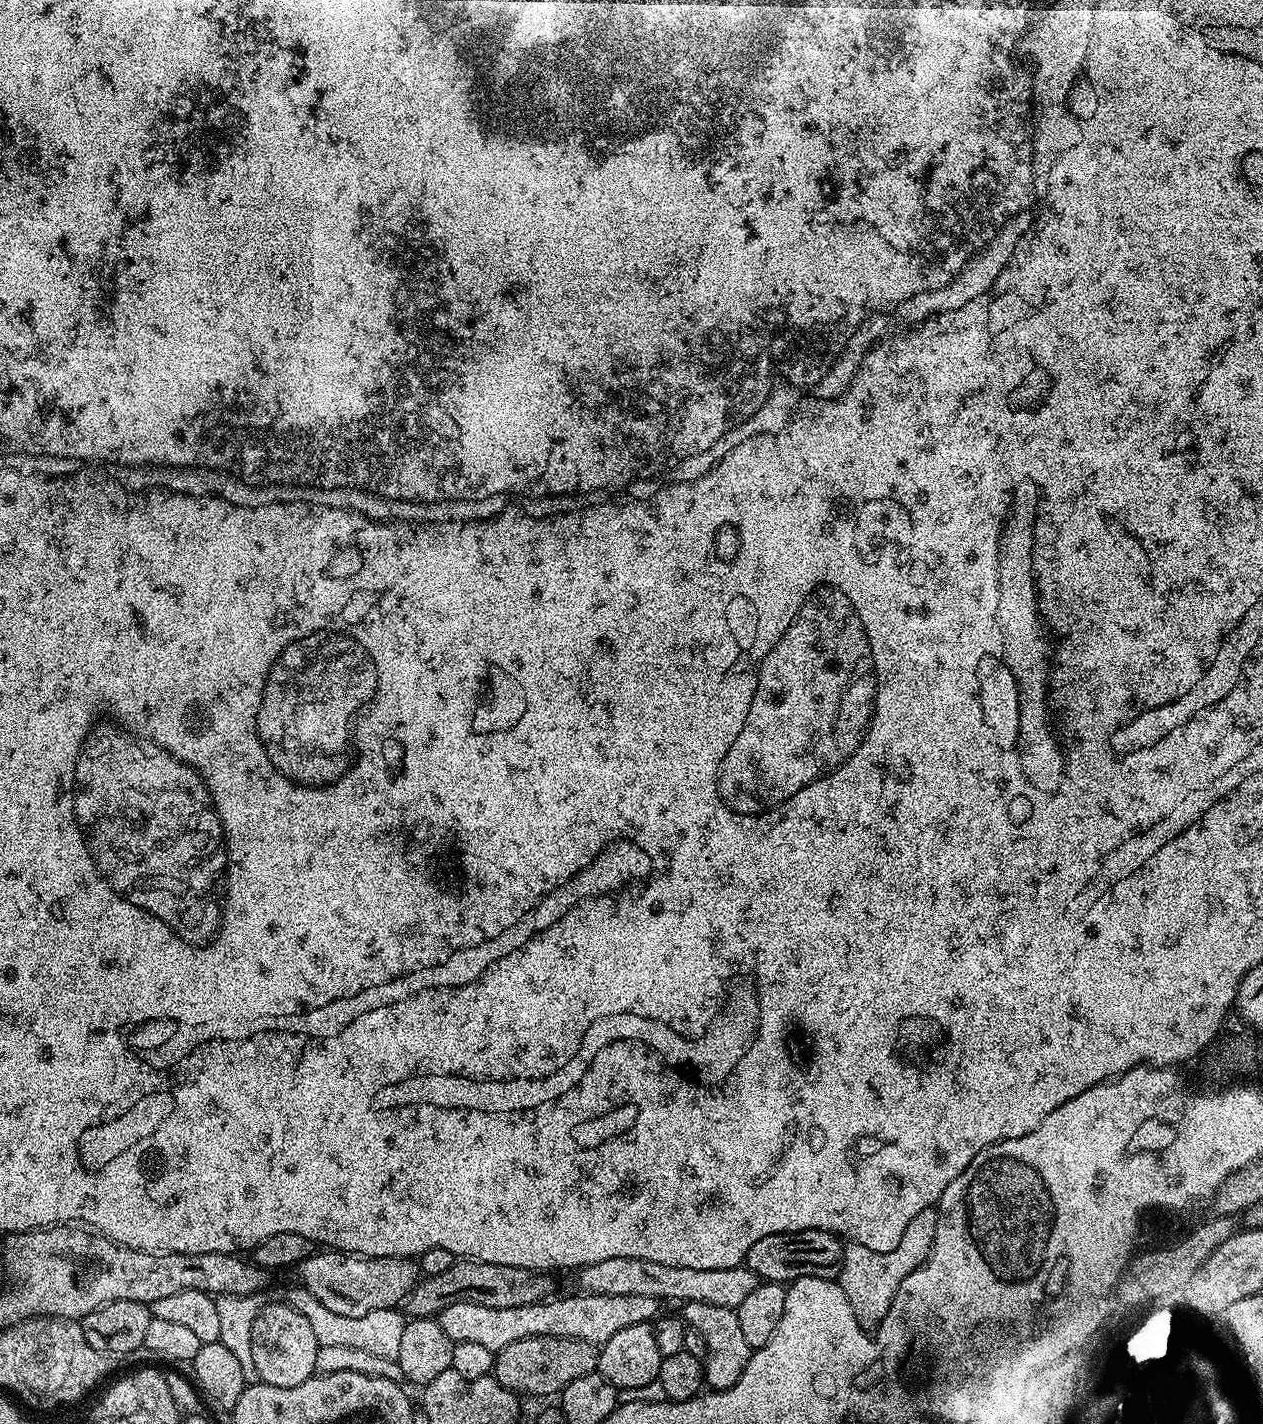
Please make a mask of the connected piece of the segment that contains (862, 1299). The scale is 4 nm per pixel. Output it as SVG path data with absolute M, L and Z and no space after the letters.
M935 1207L922 1210L906 1226L906 1234L902 1234L902 1242L894 1246L889 1252L875 1252L866 1250L866 1246L849 1243L844 1249L842 1266L838 1283L842 1294L846 1294L846 1302L850 1302L850 1310L865 1330L875 1330L880 1327L882 1318L890 1310L890 1302L894 1302L894 1294L898 1294L898 1286L930 1254L932 1243L936 1237L936 1218L938 1212Z

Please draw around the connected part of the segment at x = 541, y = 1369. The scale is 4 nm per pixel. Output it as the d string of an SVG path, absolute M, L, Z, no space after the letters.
M531 1336L518 1342L510 1342L502 1351L496 1353L496 1363L492 1366L492 1376L511 1392L528 1396L559 1397L570 1382L586 1374L597 1371L597 1345L574 1338L557 1336Z

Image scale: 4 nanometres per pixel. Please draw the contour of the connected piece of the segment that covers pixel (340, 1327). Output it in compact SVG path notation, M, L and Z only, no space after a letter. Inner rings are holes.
M303 1288L297 1289L290 1300L310 1322L310 1330L314 1330L314 1338L319 1347L346 1346L376 1354L380 1358L392 1360L398 1358L398 1349L402 1343L402 1330L406 1323L403 1311L396 1308L383 1308L382 1310L370 1310L358 1318L345 1318L342 1314L334 1314L334 1310L330 1310L327 1306L322 1306L318 1298Z

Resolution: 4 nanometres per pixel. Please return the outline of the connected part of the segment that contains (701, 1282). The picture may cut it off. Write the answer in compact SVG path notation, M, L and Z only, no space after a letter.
M606 1258L606 1262L594 1262L575 1273L576 1284L581 1293L589 1296L621 1296L639 1294L642 1298L681 1300L687 1302L710 1302L710 1306L737 1308L742 1306L746 1294L758 1283L746 1266L726 1270L690 1270L682 1266L662 1266L662 1262L646 1262L642 1258Z

